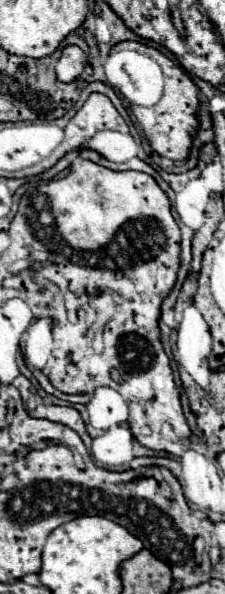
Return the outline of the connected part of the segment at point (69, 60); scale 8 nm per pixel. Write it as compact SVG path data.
M66 46L56 64L56 76L60 82L74 82L84 70L86 54L78 46Z

